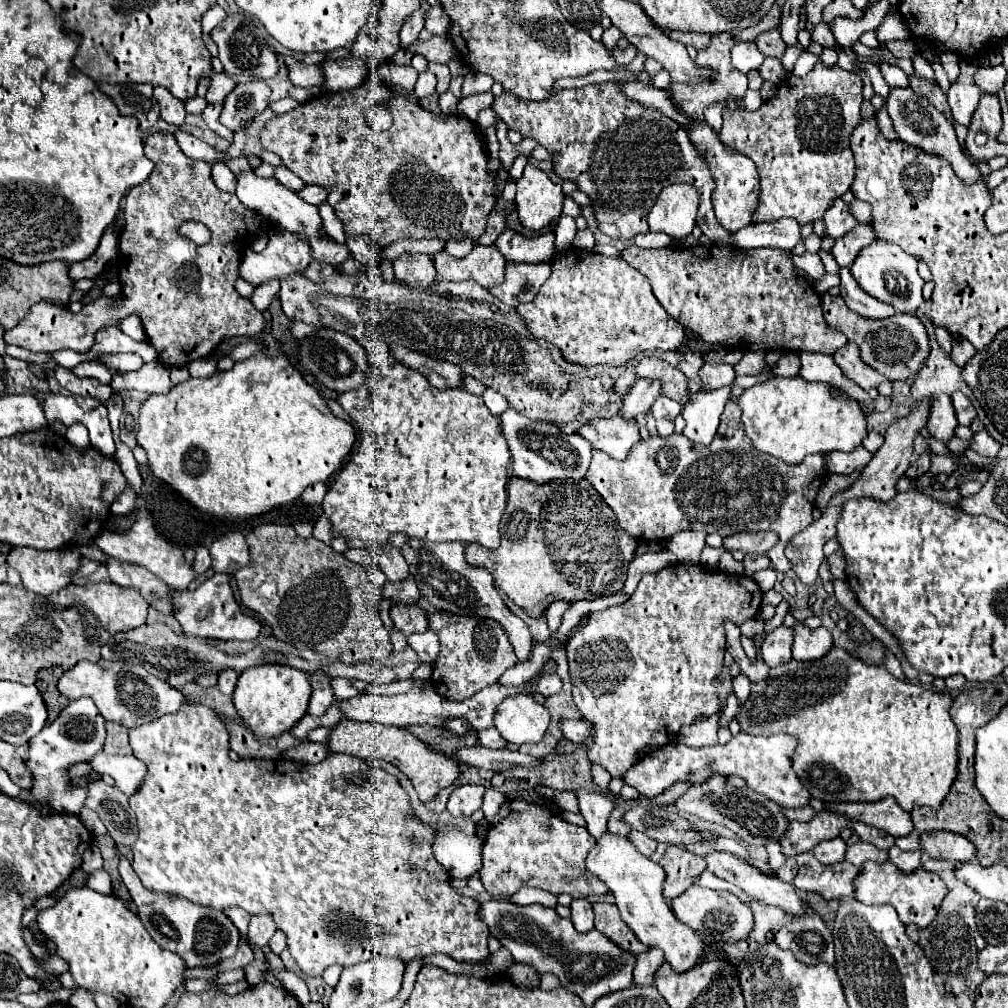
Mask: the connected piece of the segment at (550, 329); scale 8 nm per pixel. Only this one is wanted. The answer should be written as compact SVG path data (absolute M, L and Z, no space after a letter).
M568 248L566 252L562 250L560 254L556 254L552 258L552 274L550 278L544 282L544 286L540 288L540 292L536 294L536 298L530 302L530 304L520 304L516 306L516 314L524 320L528 332L536 338L544 338L546 342L552 342L560 352L562 352L562 358L570 364L580 364L580 366L610 366L610 368L616 368L616 366L624 366L628 360L632 360L634 356L638 354L644 354L644 352L654 352L654 350L676 350L682 340L684 340L684 328L666 314L666 310L656 302L654 294L652 294L652 288L649 280L646 280L638 270L632 270L632 266L628 266L628 262L624 262L622 258L610 258L610 256L602 256L602 254L596 254L594 250L582 250L582 248Z

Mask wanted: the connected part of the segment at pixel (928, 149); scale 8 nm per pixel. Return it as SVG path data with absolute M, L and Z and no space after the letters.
M894 88L894 90L890 90L890 96L886 100L886 106L888 106L888 114L890 114L890 118L894 122L894 128L900 134L900 140L902 142L920 148L924 154L944 158L952 166L954 174L964 184L968 184L968 186L974 184L974 182L978 182L982 178L982 172L964 156L964 152L960 148L960 142L956 140L956 132L954 132L952 124L926 98L918 96L912 88Z

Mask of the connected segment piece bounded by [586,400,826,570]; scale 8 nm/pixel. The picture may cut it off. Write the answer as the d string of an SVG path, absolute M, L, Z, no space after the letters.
M728 400L722 412L718 434L710 446L700 446L690 442L682 434L672 434L670 438L658 436L640 440L624 460L614 460L608 458L604 452L594 450L586 480L614 510L620 528L626 530L632 538L660 540L670 538L682 530L704 530L708 534L718 532L720 536L732 536L746 530L770 530L780 536L776 546L770 550L770 562L776 570L784 570L790 566L784 558L784 546L794 534L798 534L812 522L814 498L820 484L824 482L824 474L824 454L808 456L804 462L792 466L752 448L748 438L744 438L740 408L736 406L736 402Z

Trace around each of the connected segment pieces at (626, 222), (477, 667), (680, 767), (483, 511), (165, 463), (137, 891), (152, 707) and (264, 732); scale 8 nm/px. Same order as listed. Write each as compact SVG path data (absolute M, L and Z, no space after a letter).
M616 82L588 84L582 88L562 88L548 102L528 102L528 100L516 98L514 94L502 92L498 98L494 98L492 110L506 122L508 128L518 130L524 138L532 138L534 142L538 142L550 152L554 174L560 176L562 180L570 180L578 184L578 190L582 190L592 200L592 212L598 222L598 228L610 238L630 240L642 232L648 232L646 216L650 208L654 206L658 194L670 184L686 182L686 184L696 186L696 190L700 192L700 206L698 206L696 222L702 234L716 246L732 244L732 232L724 230L720 222L716 222L716 216L714 216L710 196L716 184L712 180L706 160L700 158L694 144L690 142L688 132L678 122L666 118L662 112L652 110L628 98L618 88Z
M448 612L428 614L428 628L440 638L440 656L434 664L432 686L448 700L464 700L484 686L496 684L498 678L512 668L518 658L502 626L490 618L468 618Z
M740 732L734 736L726 746L710 746L710 748L688 748L684 744L668 744L664 750L658 750L656 754L646 756L642 762L632 766L632 770L624 772L622 782L626 786L636 788L642 796L654 798L662 794L666 788L670 788L672 782L688 780L690 784L704 782L714 772L722 772L726 776L742 776L748 782L748 788L768 796L778 806L784 808L800 808L808 804L808 792L796 778L788 754L792 754L792 748L796 748L796 740L788 734L776 734L770 738L762 736L750 736Z
M364 342L364 348L378 378L338 396L340 406L356 422L362 443L348 466L334 476L322 502L322 510L332 524L332 536L344 538L348 548L366 548L370 552L380 550L394 532L428 542L476 542L496 550L500 546L498 524L506 508L510 464L508 442L500 434L498 418L490 414L480 396L462 388L438 390L428 386L422 374L392 362L386 342Z
M262 354L252 356L248 360L242 360L242 362L236 362L236 366L232 370L228 370L228 372L216 372L210 378L188 378L186 382L182 382L178 386L172 386L172 390L168 394L164 394L164 396L162 394L160 396L150 396L140 406L138 424L140 424L140 428L138 428L136 440L144 448L144 452L148 456L148 466L150 466L152 474L158 480L170 484L188 504L192 504L202 514L208 514L208 516L212 516L216 520L222 520L226 524L236 524L236 526L246 522L246 520L252 520L254 516L264 514L264 512L268 512L272 508L284 506L284 504L300 498L300 494L308 486L312 486L316 482L326 482L332 474L336 474L336 470L342 468L342 464L348 458L348 454L350 454L350 450L354 446L354 440L356 440L354 428L348 422L344 422L342 418L336 418L328 410L328 406L326 406L324 398L320 396L320 392L314 386L306 384L302 374L298 370L294 370L284 356L278 356L278 358L272 360L272 358L262 356Z
M120 854L118 870L120 870L120 876L122 876L126 888L130 890L132 900L136 902L138 916L140 916L144 928L150 932L152 940L156 940L160 946L180 954L186 960L188 968L204 966L204 964L218 964L236 954L240 932L224 912L194 904L188 898L178 896L178 894L154 892L154 890L144 888L138 874L132 868L132 864L122 854Z
M108 660L78 662L72 670L62 674L58 682L58 690L68 700L78 700L82 696L92 698L96 708L106 720L118 722L126 728L138 728L142 724L158 720L164 714L174 714L182 704L180 698L184 698L180 690L168 686L166 682L160 682L156 676L148 674L142 666L132 666L124 662L108 662Z
M256 666L252 670L244 670L244 674L238 678L232 702L240 720L254 734L262 738L276 738L282 732L294 728L306 714L310 692L312 688L308 674L300 670L290 670L290 666Z

